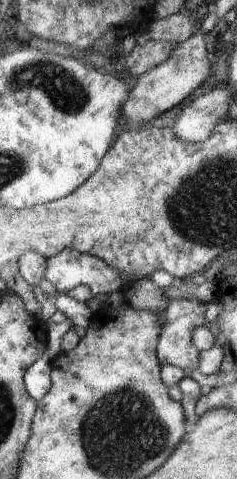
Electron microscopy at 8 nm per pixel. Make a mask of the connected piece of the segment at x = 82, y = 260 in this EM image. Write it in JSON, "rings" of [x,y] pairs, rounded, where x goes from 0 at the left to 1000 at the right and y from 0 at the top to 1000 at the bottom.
{"rings":[[[274,518],[245,530],[194,539],[194,547],[190,580],[232,597],[249,614],[274,612],[291,616],[300,603],[316,603],[329,595],[376,599],[397,618],[473,608],[502,608],[502,614],[515,614],[553,591],[511,580],[498,564],[456,555],[430,541],[376,530],[346,530],[304,520]]]}

